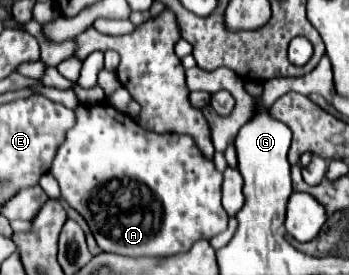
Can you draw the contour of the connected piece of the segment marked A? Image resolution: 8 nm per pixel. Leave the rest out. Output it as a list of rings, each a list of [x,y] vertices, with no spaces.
[[[81,104],[75,110],[75,126],[69,128],[69,132],[65,132],[65,140],[59,144],[57,156],[51,164],[49,174],[55,176],[55,180],[59,182],[61,188],[61,198],[75,208],[85,222],[89,224],[99,248],[103,252],[113,252],[113,254],[121,254],[121,256],[173,256],[173,254],[181,254],[187,252],[195,240],[205,238],[211,240],[215,234],[223,232],[227,228],[227,212],[221,206],[221,182],[223,182],[223,174],[219,174],[215,170],[215,164],[207,158],[203,158],[203,154],[199,152],[199,148],[195,146],[195,142],[189,136],[179,136],[179,134],[157,134],[157,132],[149,132],[143,130],[131,116],[115,110],[111,104],[95,104],[95,106],[87,106]]]

